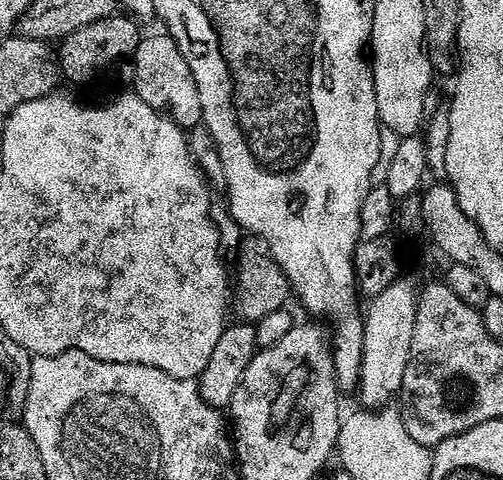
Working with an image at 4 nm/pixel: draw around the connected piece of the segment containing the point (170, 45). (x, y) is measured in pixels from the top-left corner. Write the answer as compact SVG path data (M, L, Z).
M169 33L150 34L139 37L138 47L132 59L134 65L134 83L132 89L135 94L142 95L151 104L167 102L178 109L176 118L183 127L199 125L202 121L202 109L200 108L200 92L196 88L196 80L188 68L188 60L180 52L176 40Z

